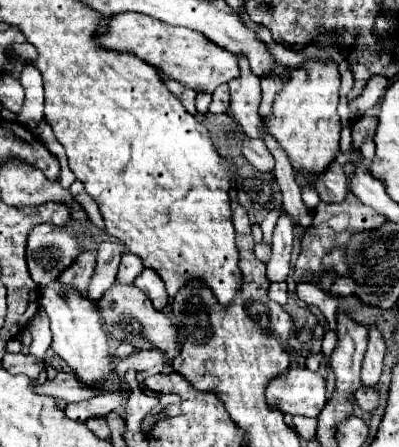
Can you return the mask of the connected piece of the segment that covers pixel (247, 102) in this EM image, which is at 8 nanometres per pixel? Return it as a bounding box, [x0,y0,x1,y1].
[229,55,261,138]

